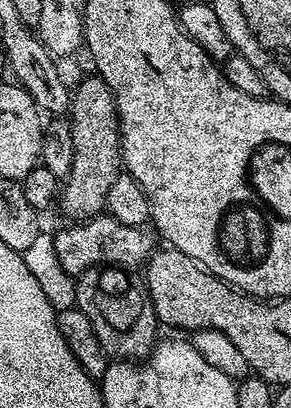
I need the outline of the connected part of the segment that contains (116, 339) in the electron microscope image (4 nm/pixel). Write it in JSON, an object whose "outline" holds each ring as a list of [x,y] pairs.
{"outline":[[[106,266],[84,271],[75,279],[75,306],[93,321],[101,349],[115,361],[135,361],[150,355],[157,342],[155,334],[161,331],[146,286],[131,275],[130,270]]]}

